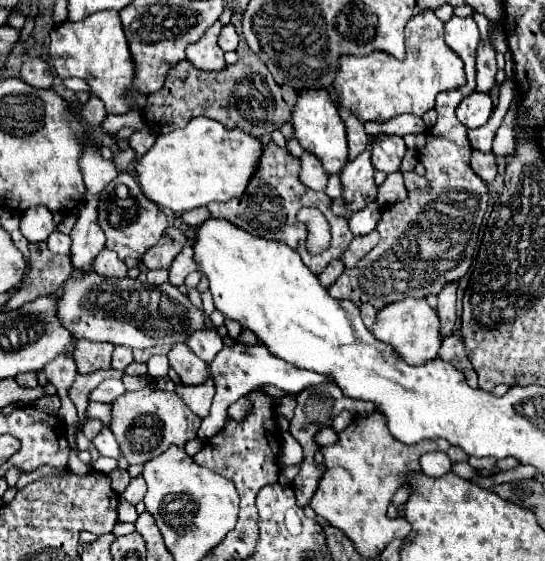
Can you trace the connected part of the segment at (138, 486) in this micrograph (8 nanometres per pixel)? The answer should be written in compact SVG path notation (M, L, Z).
M136 476L130 480L128 488L122 492L122 498L128 500L132 506L136 506L144 498L144 494L146 494L146 480L142 476Z

